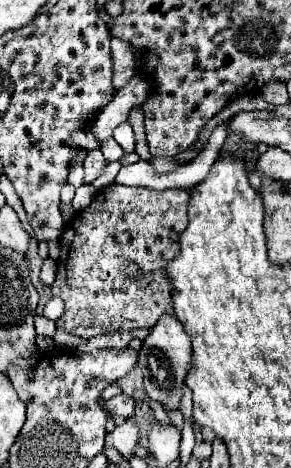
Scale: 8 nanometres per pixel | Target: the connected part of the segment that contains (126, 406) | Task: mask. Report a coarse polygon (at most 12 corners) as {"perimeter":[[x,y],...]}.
{"perimeter":[[127,394],[111,398],[107,410],[111,416],[131,418],[135,398]]}

